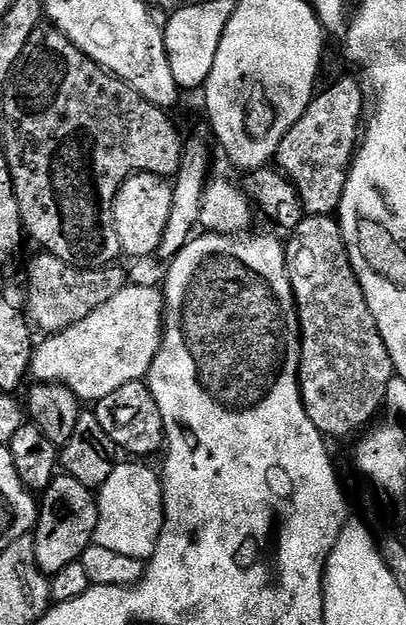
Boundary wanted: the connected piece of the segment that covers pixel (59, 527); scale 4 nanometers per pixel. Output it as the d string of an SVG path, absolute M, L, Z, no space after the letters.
M66 474L56 475L47 491L42 493L39 520L33 529L37 566L47 577L55 576L57 570L69 566L69 562L82 560L85 550L94 541L98 517L99 501L96 493L81 486L77 478Z

